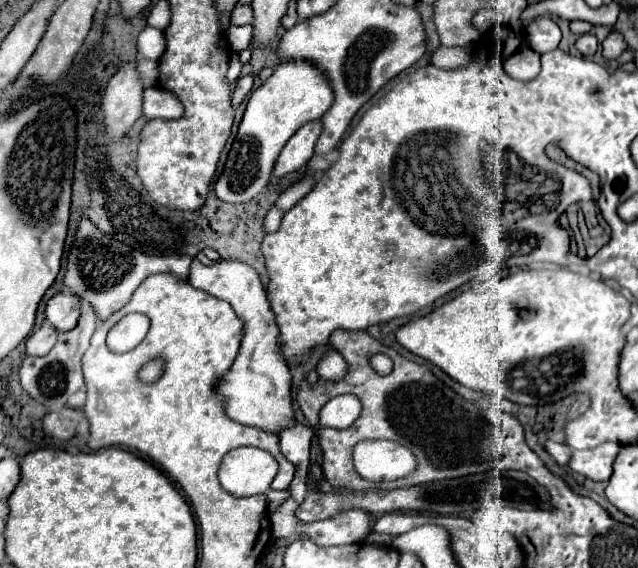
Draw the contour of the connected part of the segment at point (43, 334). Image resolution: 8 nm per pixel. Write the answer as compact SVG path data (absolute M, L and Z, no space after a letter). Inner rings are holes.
M44 324L40 330L36 330L28 338L26 354L28 356L44 356L44 354L48 354L48 350L52 350L54 344L56 344L56 336L58 336L58 330L52 328L50 324Z

